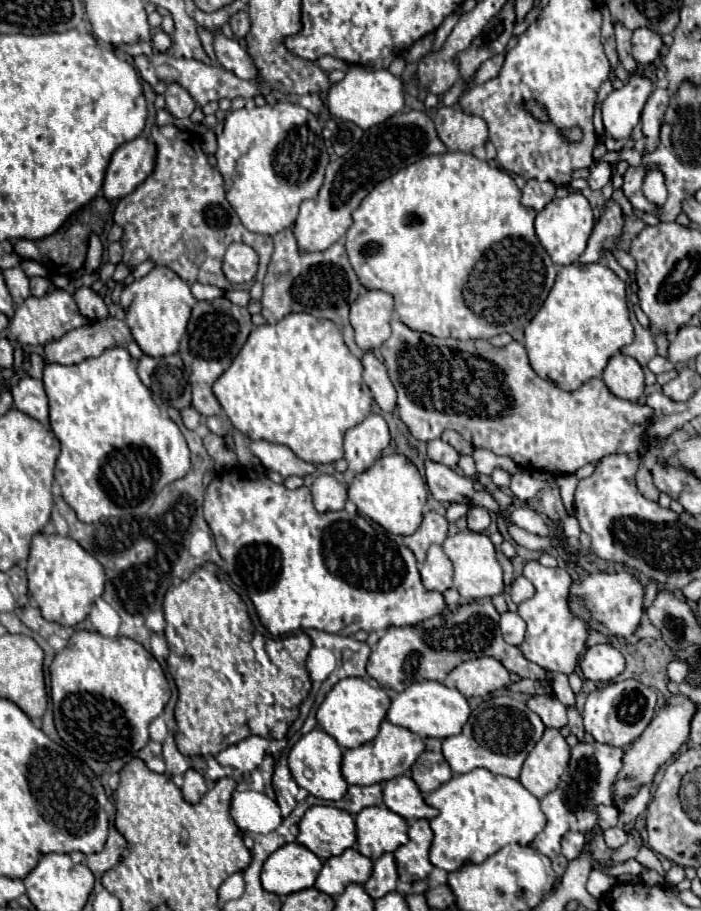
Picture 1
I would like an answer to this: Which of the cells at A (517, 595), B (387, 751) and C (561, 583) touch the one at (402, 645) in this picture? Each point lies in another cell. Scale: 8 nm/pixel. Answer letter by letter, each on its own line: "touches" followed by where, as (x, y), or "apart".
A: apart
B: apart
C: touches (531, 660)

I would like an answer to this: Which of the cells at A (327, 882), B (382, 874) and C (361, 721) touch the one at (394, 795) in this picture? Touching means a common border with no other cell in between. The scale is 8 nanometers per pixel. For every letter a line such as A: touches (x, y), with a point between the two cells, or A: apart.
A: apart
B: apart
C: apart

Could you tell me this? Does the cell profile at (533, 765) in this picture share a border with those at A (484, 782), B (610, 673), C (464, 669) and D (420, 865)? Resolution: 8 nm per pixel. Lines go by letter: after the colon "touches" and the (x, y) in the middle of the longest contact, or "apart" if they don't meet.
A: touches (528, 790)
B: apart
C: apart
D: apart

